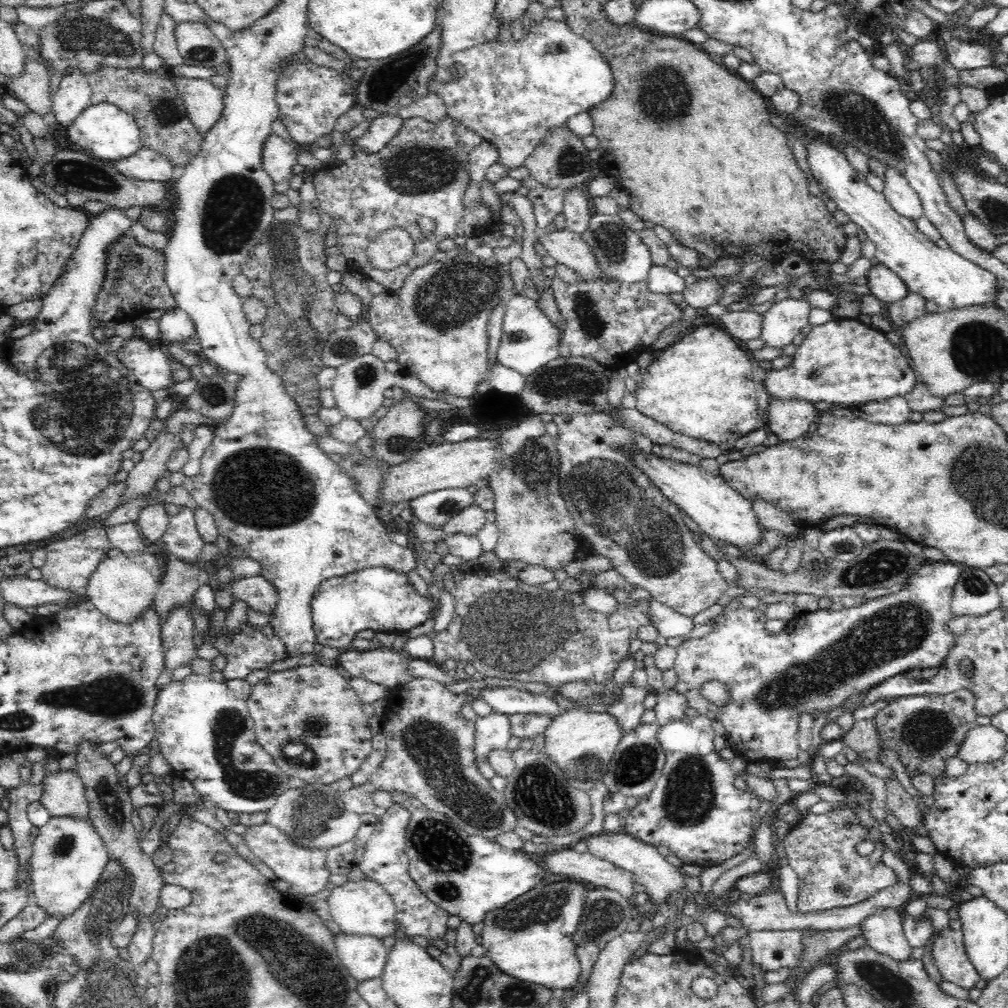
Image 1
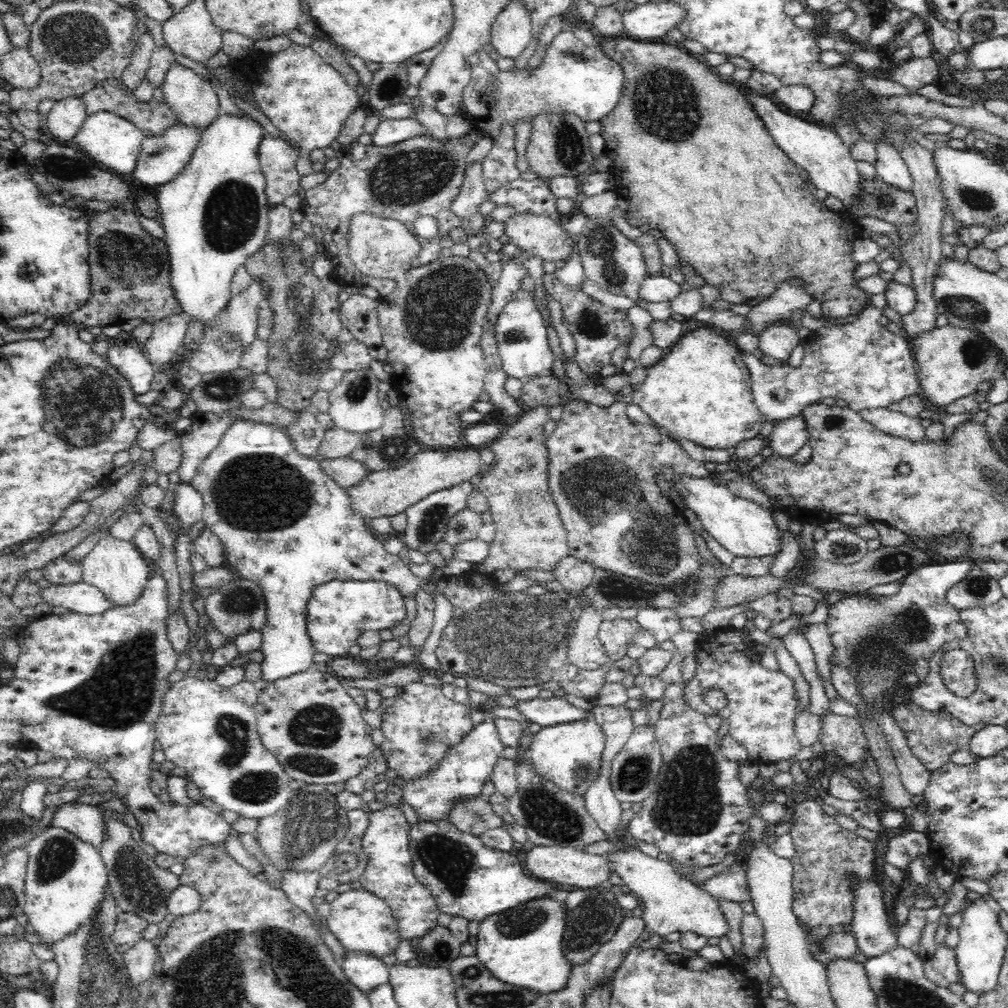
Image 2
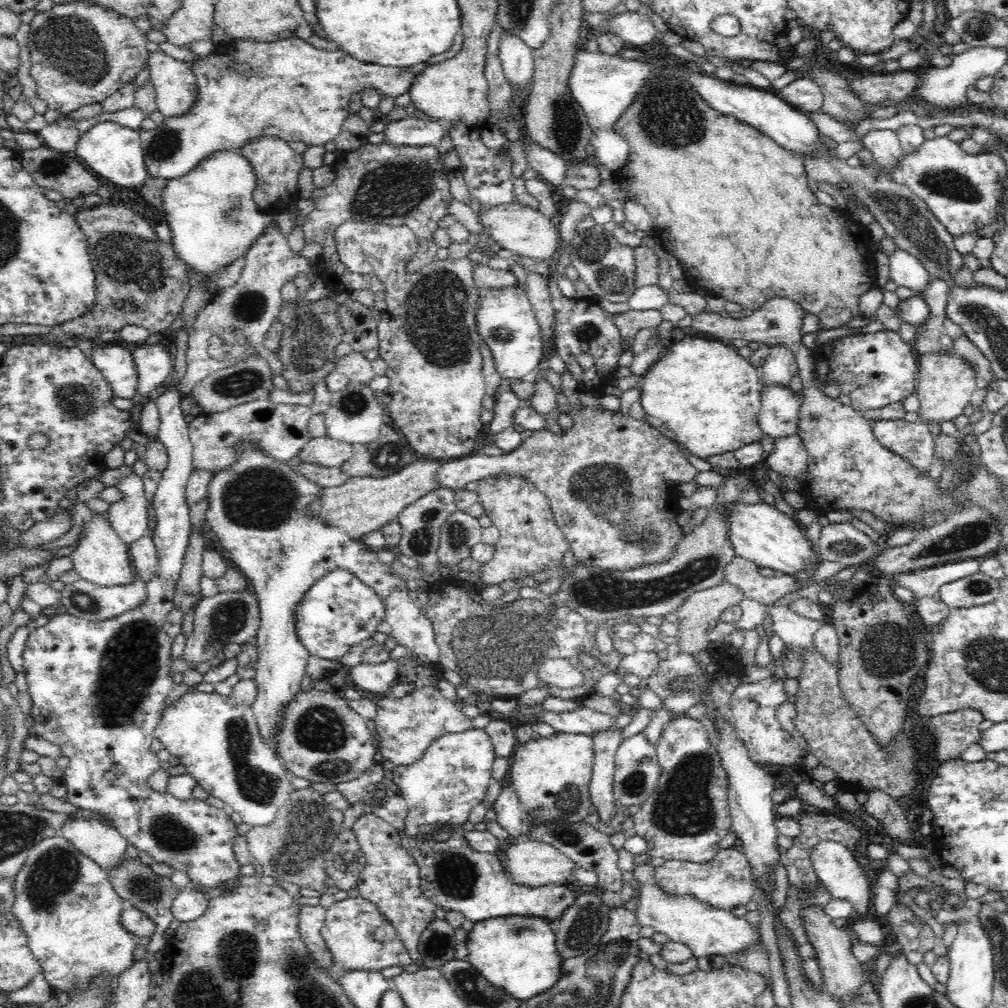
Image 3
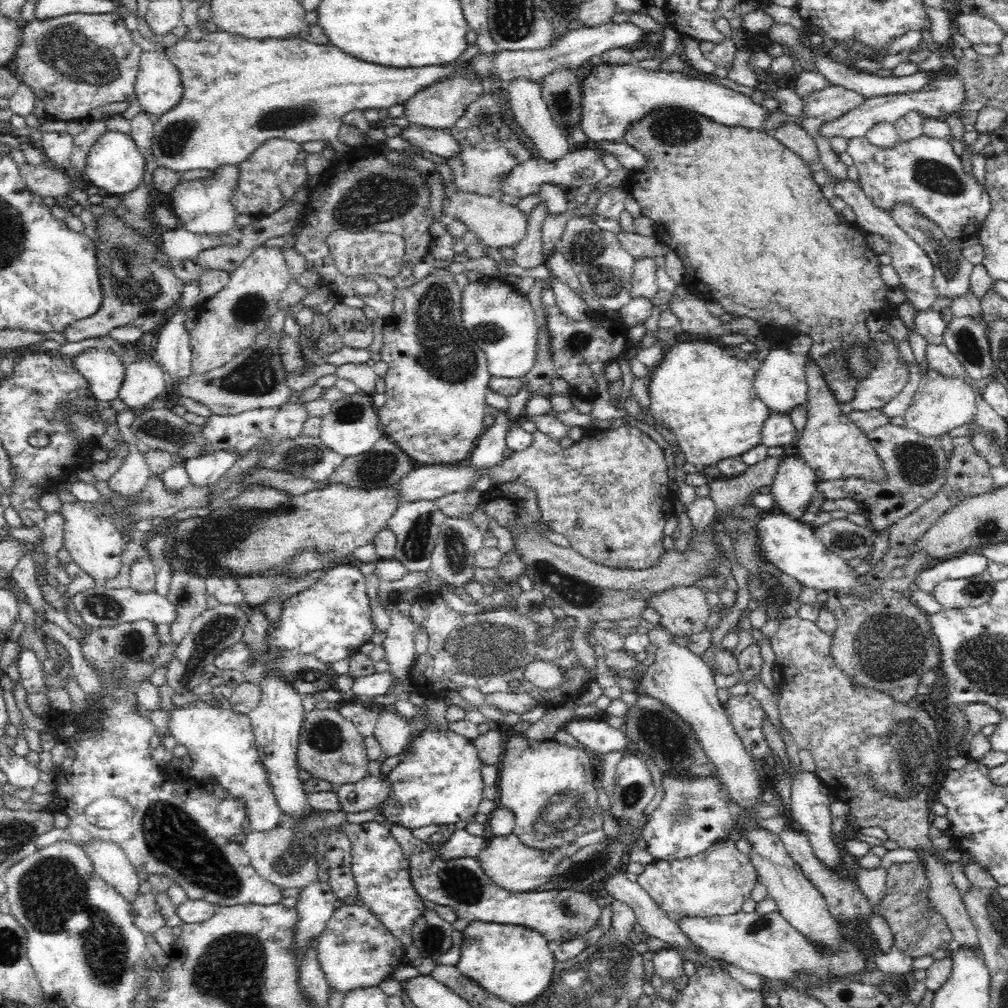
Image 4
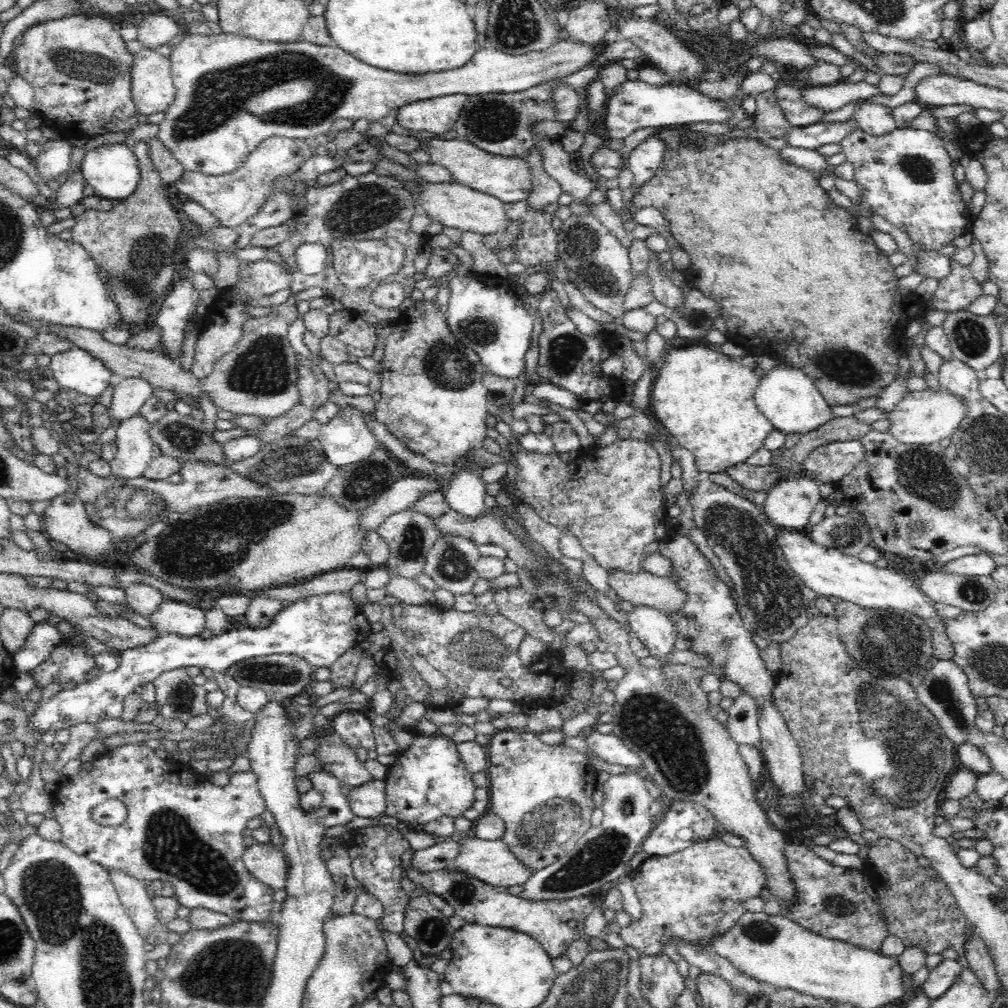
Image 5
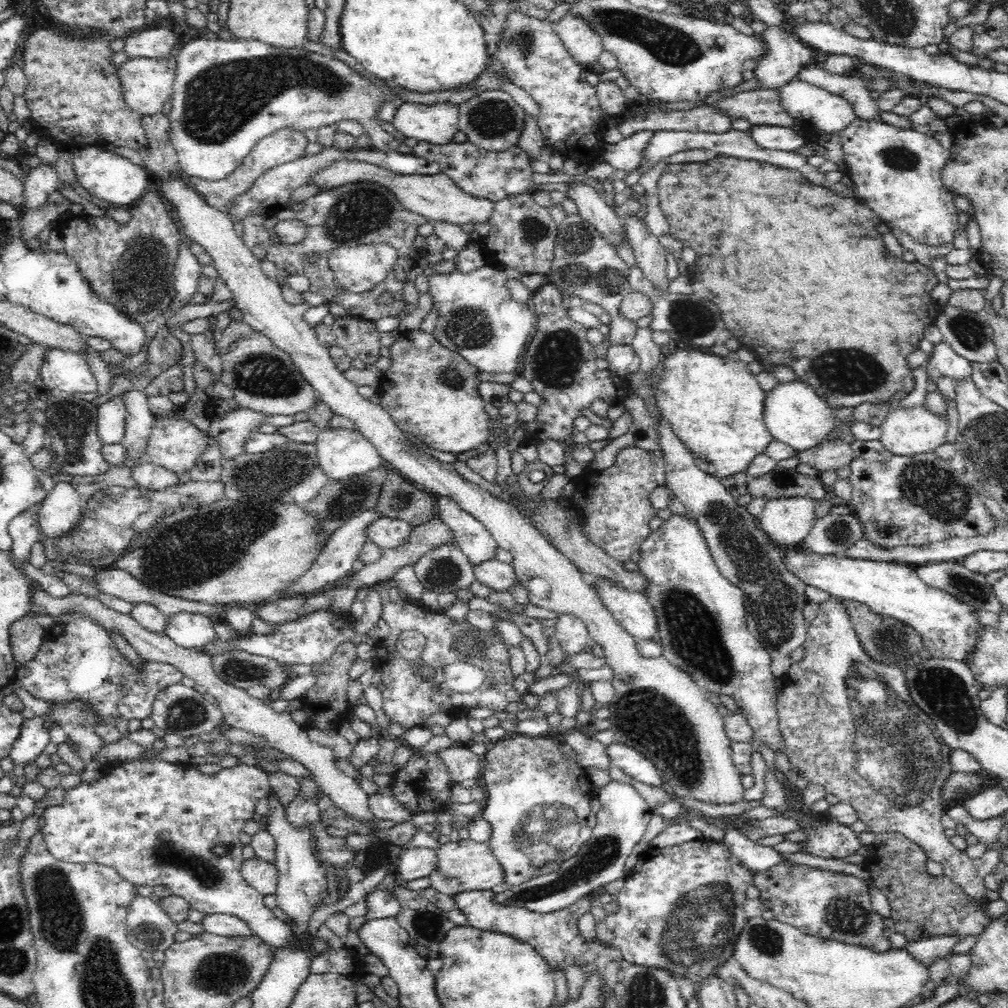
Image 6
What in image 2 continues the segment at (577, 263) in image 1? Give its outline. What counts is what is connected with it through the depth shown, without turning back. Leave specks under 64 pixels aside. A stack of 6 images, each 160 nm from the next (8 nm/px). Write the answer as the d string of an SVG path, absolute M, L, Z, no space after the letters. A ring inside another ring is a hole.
M518 213L518 216L506 220L506 236L517 248L544 261L571 260L574 236L562 228L556 219Z

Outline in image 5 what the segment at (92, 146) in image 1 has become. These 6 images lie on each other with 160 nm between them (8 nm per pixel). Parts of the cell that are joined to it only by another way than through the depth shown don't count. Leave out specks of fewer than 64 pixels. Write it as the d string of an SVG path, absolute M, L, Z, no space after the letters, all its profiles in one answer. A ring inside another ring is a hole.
M104 144L90 150L84 156L81 170L85 182L94 189L94 194L108 200L125 201L134 192L141 180L141 171L138 160L131 148L122 144Z

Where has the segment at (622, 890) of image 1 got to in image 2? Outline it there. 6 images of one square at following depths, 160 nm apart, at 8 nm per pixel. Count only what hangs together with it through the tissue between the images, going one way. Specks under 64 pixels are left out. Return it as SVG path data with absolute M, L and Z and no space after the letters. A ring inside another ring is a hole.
M540 846L528 850L524 854L524 870L528 870L532 877L540 880L554 880L560 884L570 884L579 889L599 887L601 882L609 880L612 866L602 855L590 854L574 847Z

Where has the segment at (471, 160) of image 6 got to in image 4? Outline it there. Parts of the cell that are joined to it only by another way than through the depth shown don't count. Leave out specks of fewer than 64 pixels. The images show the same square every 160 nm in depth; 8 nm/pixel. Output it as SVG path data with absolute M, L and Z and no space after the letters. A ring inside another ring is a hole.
M411 126L402 130L400 137L422 151L430 152L447 161L460 156L460 145L446 130L430 129L422 126ZM592 145L574 147L562 160L558 162L546 162L542 159L530 159L520 164L516 169L511 171L510 175L503 177L501 183L502 196L518 196L520 200L528 195L538 194L543 184L555 185L564 190L581 187L584 185L594 186L596 182L606 179L609 171L602 163L600 152Z

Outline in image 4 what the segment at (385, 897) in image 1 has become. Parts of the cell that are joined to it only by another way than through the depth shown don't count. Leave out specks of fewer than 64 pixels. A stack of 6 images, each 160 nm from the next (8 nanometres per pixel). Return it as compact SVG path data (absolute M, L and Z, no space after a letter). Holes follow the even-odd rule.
M352 901L334 909L316 944L318 964L327 984L342 994L376 986L390 978L398 965L406 963L405 948L406 944L398 940L373 912Z

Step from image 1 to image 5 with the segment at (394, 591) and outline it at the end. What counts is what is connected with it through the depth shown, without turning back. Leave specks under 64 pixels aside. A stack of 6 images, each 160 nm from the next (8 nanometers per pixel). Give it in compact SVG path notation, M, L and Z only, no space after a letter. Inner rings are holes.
M330 593L320 596L311 596L289 603L284 610L276 614L276 618L268 627L246 627L244 629L234 628L226 631L221 636L214 636L210 639L202 639L200 636L184 638L178 634L160 633L150 644L128 648L121 651L120 664L114 672L102 672L98 678L92 682L86 682L77 686L75 690L60 690L56 696L47 702L41 702L29 720L29 727L34 735L34 730L42 730L44 733L50 729L60 730L69 726L88 722L95 724L102 718L114 716L120 717L123 711L123 700L131 694L137 686L143 686L153 682L163 673L181 667L199 667L200 669L210 669L214 673L226 673L228 668L234 664L253 658L256 656L270 656L270 654L294 655L304 658L315 669L320 667L330 667L336 663L351 647L358 647L365 642L371 632L371 624L364 617L360 606L356 606L348 593Z

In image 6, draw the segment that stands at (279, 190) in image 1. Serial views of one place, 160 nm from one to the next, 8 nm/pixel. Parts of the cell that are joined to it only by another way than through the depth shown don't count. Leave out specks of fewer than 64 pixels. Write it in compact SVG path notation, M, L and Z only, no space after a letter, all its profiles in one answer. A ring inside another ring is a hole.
M278 130L273 134L267 135L265 138L259 140L258 144L250 154L244 158L244 161L238 168L234 170L227 178L223 180L204 181L197 177L188 178L191 188L206 200L214 209L221 211L230 217L231 210L227 210L226 206L232 205L233 201L245 194L263 174L268 170L276 168L276 166L284 165L286 162L293 162L304 155L308 140L303 133L290 130Z

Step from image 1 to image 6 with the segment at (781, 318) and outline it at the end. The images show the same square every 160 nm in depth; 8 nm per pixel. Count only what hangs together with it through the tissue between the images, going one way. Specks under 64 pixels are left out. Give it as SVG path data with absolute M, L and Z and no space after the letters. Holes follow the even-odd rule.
M800 379L779 382L770 392L765 393L763 419L768 432L774 440L786 443L799 453L826 440L836 426L836 417L835 410L814 392L814 388Z

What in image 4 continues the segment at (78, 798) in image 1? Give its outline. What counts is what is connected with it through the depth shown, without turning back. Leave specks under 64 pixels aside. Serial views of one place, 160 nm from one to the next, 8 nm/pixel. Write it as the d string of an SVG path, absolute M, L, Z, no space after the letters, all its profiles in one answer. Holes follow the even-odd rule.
M90 841L81 846L92 861L95 873L132 905L139 895L136 868L120 845L110 841Z

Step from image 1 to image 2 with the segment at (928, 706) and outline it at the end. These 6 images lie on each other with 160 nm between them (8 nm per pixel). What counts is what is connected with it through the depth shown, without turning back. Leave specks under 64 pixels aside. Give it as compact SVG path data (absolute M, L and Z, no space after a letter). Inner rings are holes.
M964 650L946 652L940 661L940 675L946 689L958 697L968 697L978 689L972 658ZM912 701L906 704L898 704L890 714L904 732L905 744L931 773L949 764L954 752L966 749L976 732L974 727L964 724L950 713L941 710L931 713Z

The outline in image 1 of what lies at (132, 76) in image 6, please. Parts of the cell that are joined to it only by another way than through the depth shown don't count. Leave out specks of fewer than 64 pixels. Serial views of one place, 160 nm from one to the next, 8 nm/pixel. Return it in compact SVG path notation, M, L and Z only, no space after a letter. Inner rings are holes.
M174 77L174 88L184 101L186 112L197 130L206 134L222 116L225 92L209 79Z

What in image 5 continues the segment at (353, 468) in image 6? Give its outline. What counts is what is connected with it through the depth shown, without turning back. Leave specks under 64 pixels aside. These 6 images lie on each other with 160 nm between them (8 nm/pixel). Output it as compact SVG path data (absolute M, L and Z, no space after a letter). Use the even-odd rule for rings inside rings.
M358 408L340 410L330 422L321 426L317 439L326 457L338 468L368 458L378 447L374 433L366 426Z

